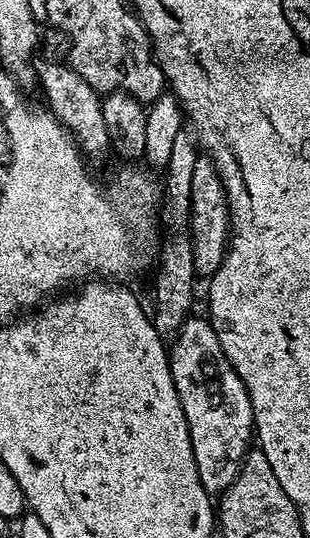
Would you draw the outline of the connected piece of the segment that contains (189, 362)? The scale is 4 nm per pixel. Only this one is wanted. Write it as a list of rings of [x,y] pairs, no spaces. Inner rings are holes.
[[[188,317],[170,345],[170,370],[189,426],[198,477],[208,495],[217,496],[226,492],[235,480],[239,465],[250,449],[254,429],[252,400],[225,357],[210,321],[206,317],[195,317]]]

